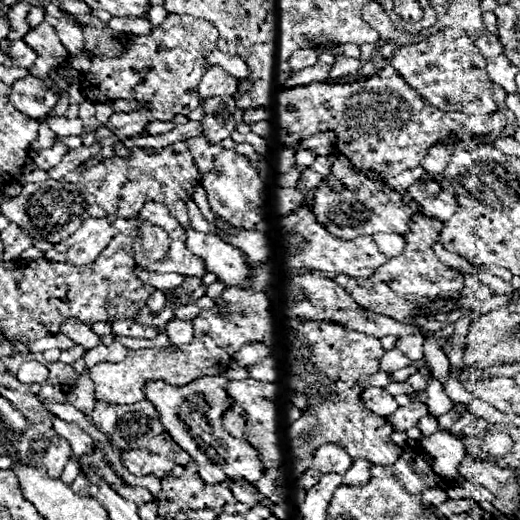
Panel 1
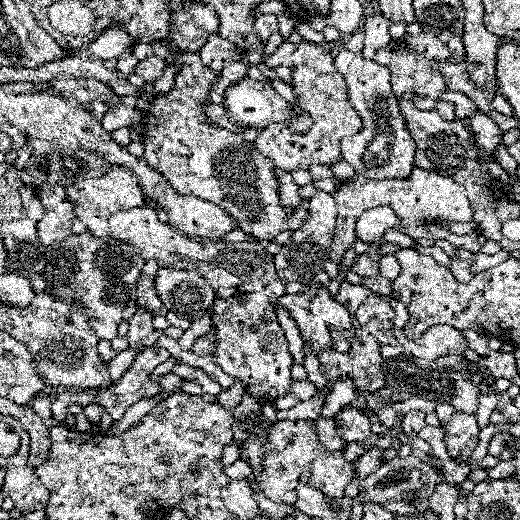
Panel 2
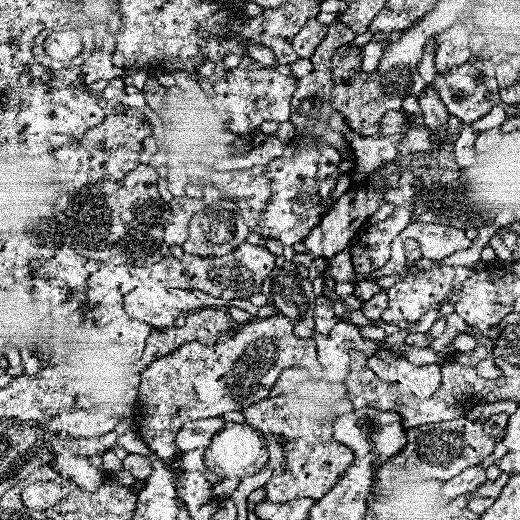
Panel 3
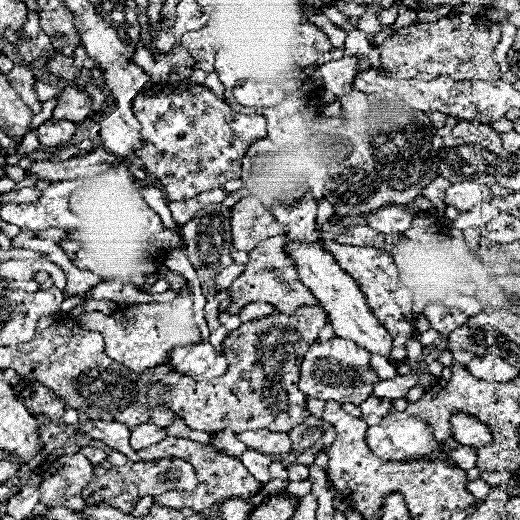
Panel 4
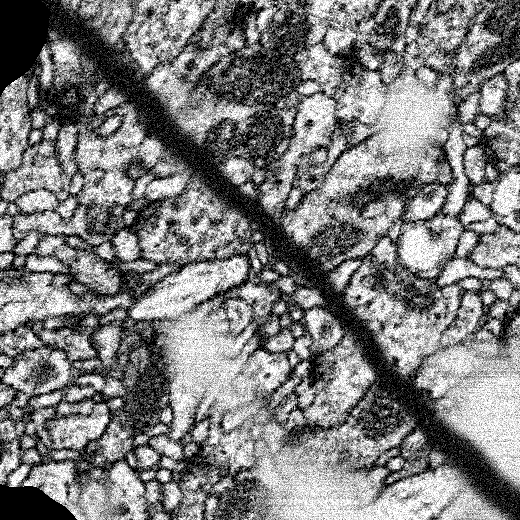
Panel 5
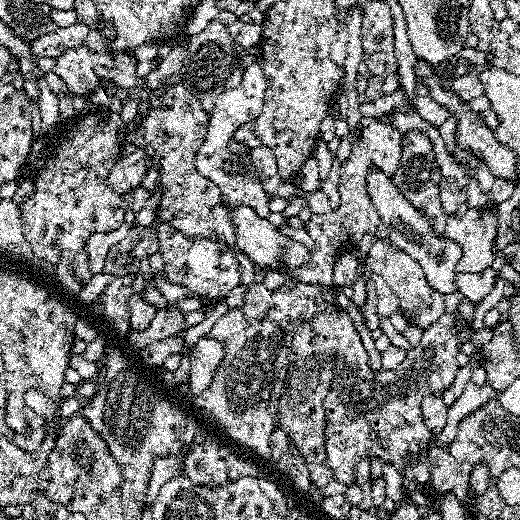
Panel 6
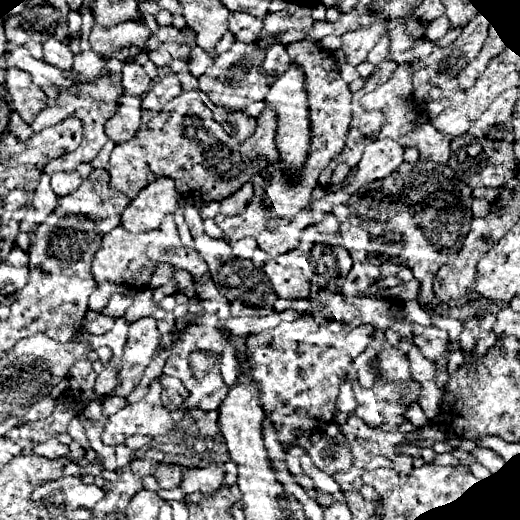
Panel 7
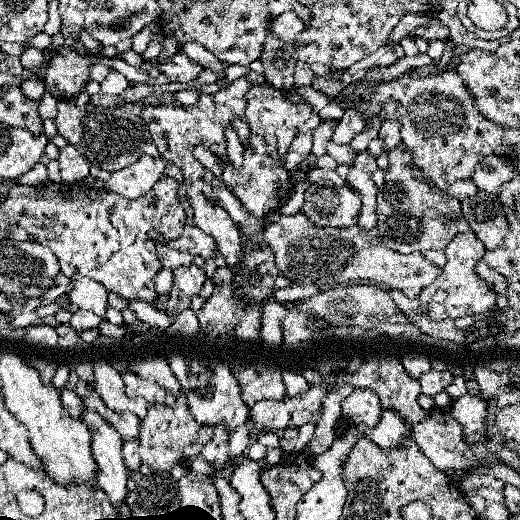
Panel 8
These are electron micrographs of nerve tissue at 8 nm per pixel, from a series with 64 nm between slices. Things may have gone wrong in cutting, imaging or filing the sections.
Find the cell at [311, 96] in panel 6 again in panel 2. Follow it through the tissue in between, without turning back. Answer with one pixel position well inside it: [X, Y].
[499, 301]

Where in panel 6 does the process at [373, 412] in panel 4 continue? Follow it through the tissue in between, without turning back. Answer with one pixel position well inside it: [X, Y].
[433, 408]

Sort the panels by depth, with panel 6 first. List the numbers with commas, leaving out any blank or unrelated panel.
6, 1, 8, 2, 3, 5, 7, 4

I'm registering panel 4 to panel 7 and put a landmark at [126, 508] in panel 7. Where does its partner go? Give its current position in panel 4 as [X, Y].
[0, 132]

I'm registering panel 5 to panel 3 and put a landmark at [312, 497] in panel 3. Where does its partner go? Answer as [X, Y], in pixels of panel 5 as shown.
[441, 341]

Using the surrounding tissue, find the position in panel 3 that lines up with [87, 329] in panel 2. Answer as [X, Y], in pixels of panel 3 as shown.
[126, 172]

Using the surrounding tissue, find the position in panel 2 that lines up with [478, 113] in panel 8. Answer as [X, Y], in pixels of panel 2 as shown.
[22, 346]

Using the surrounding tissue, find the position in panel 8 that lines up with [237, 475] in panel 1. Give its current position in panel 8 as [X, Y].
[222, 412]

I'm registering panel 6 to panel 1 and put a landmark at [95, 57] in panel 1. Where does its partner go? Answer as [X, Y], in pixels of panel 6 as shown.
[80, 125]

